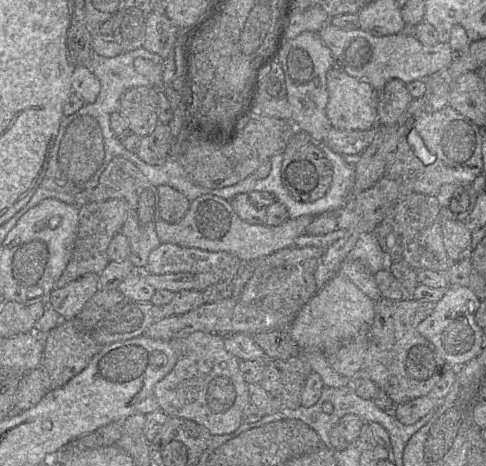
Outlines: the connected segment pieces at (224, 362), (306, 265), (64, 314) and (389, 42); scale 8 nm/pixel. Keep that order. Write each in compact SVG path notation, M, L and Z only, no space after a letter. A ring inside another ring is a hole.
M202 331L170 343L179 358L173 369L153 388L160 409L169 417L192 420L205 427L212 436L230 434L242 422L244 409L251 403L248 383L239 369L239 359L228 352L224 337Z
M296 245L289 246L286 248L279 249L273 253L271 253L268 256L265 256L261 259L253 259L253 260L259 260L257 267L255 268L251 278L247 281L245 286L243 287L241 293L237 296L240 303L246 306L257 306L261 310L265 311L266 313L281 313L284 316L292 316L292 320L296 317L297 313L301 309L301 307L306 304L310 298L317 293L319 290L317 283L315 281L314 273L318 266L319 260L322 257L324 251L326 248L319 248L314 246L306 246L306 247L298 247Z
M88 273L61 288L53 289L48 301L62 319L73 319L99 289L99 275Z
M328 22L318 35L331 50L334 67L368 82L377 92L392 79L399 79L405 84L424 80L434 73L444 71L453 60L449 43L423 45L413 35L404 33L373 36L361 29L342 30Z

